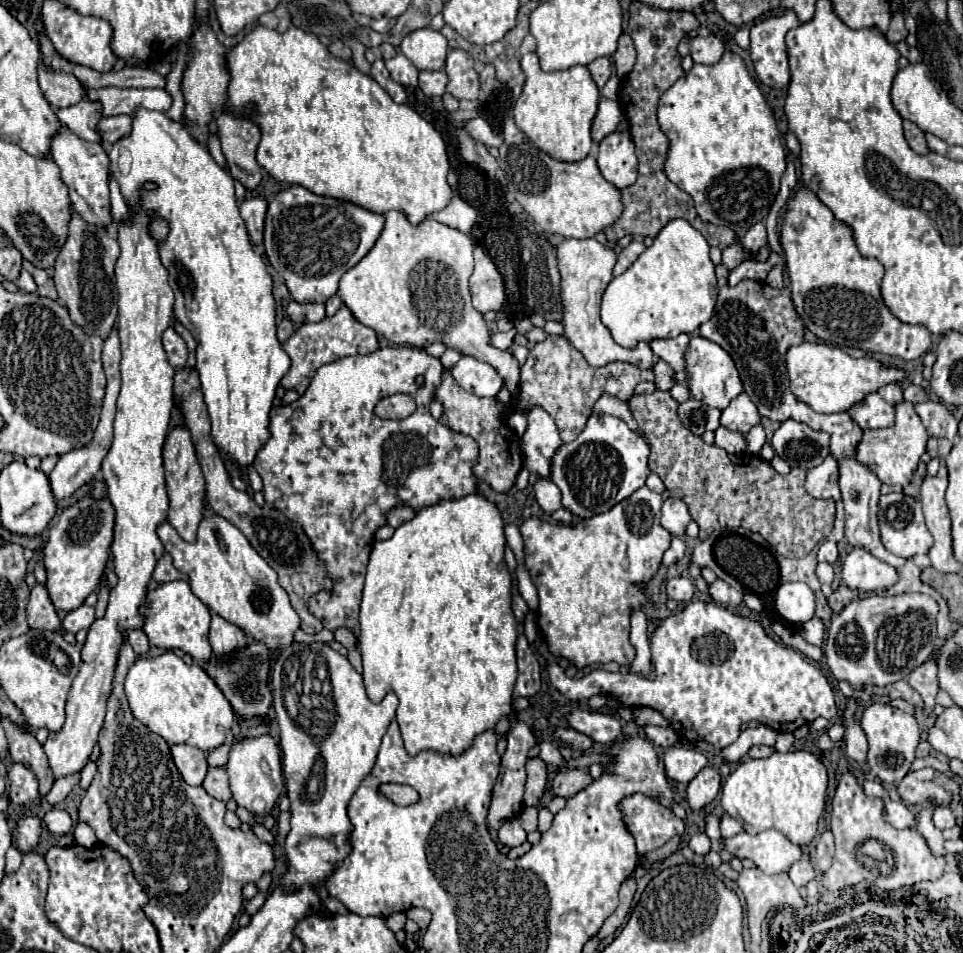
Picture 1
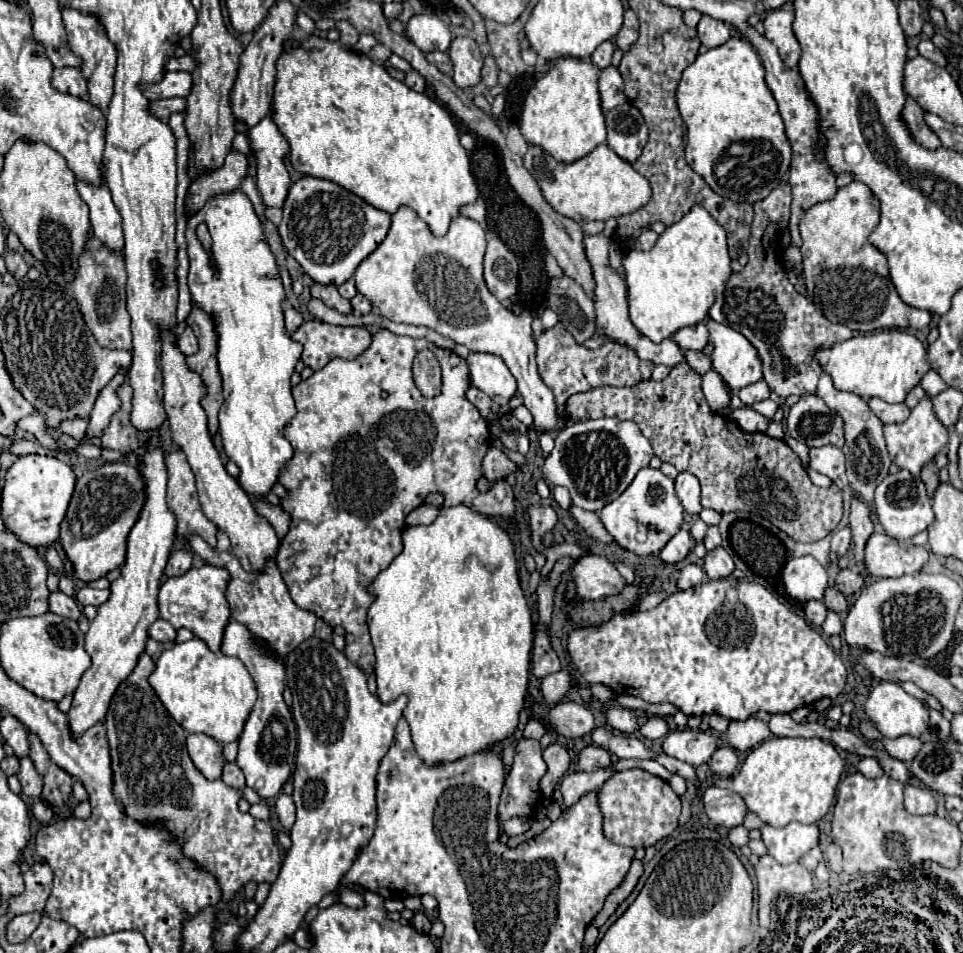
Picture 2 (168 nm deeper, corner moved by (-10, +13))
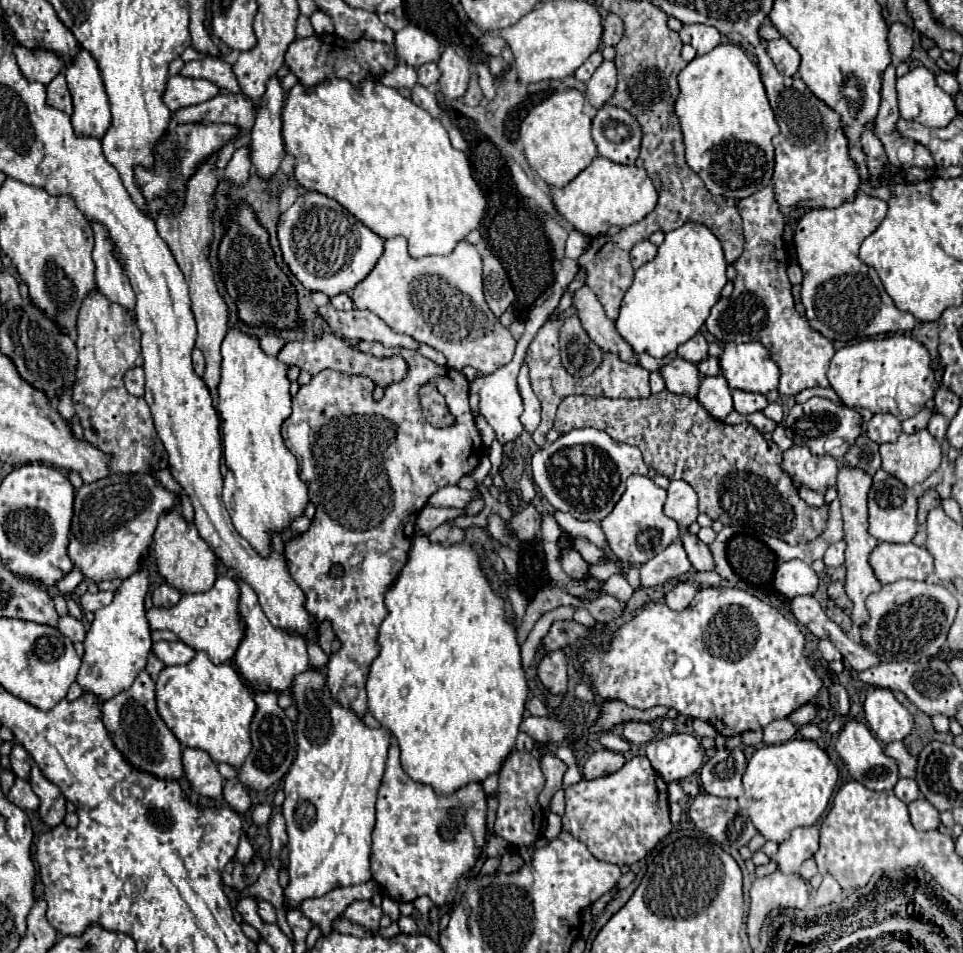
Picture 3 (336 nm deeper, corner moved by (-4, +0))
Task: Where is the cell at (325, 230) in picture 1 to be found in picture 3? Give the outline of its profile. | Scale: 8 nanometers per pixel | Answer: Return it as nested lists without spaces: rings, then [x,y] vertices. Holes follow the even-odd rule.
[[[308,191],[280,215],[278,239],[284,261],[290,271],[310,291],[322,291],[330,297],[348,293],[374,269],[384,251],[384,241],[348,213],[338,201]]]

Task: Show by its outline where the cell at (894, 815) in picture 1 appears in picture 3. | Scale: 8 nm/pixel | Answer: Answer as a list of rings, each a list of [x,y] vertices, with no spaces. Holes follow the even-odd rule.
[[[924,797],[912,801],[908,805],[908,811],[910,811],[912,825],[918,831],[932,831],[932,829],[940,827],[940,813],[938,813],[938,809],[932,803],[928,803]]]

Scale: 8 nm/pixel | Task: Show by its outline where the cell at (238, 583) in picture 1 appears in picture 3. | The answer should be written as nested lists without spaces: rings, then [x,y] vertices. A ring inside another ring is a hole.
[[[236,579],[242,591],[240,597],[240,615],[246,623],[246,635],[236,651],[234,663],[238,673],[246,679],[246,683],[254,691],[276,691],[282,693],[292,687],[292,681],[296,675],[304,673],[308,669],[308,653],[306,653],[306,641],[300,635],[288,635],[280,629],[276,629],[268,617],[264,615],[256,593],[240,579]]]

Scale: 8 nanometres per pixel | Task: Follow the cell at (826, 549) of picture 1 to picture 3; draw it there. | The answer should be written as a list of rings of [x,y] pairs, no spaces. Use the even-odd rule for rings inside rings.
[[[838,541],[838,543],[830,545],[828,551],[826,551],[826,555],[824,555],[826,567],[840,567],[844,563],[844,549],[846,549],[844,541]]]

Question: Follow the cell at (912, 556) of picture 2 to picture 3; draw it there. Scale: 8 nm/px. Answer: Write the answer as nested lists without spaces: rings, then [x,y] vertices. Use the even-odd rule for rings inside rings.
[[[880,543],[870,555],[870,565],[880,583],[900,579],[924,581],[934,573],[934,557],[926,547],[914,543]]]

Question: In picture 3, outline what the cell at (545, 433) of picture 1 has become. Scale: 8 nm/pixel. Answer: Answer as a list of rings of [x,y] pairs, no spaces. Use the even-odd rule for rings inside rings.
[[[394,237],[384,243],[384,255],[372,269],[372,273],[354,287],[352,301],[358,309],[368,309],[376,313],[392,331],[412,335],[416,341],[426,343],[440,353],[444,353],[448,367],[462,369],[472,365],[480,371],[496,371],[498,367],[508,365],[512,359],[516,341],[506,327],[494,317],[490,307],[484,301],[482,291],[482,259],[474,245],[460,241],[460,245],[446,257],[422,257],[412,259],[408,255],[408,243],[404,237]]]

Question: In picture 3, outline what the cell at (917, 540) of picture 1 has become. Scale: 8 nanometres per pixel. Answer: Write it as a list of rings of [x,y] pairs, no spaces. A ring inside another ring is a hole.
[[[888,477],[888,479],[880,481],[880,483],[874,483],[870,487],[870,493],[868,493],[868,511],[870,511],[870,529],[868,531],[878,541],[886,541],[886,543],[910,543],[912,537],[918,531],[916,509],[918,509],[916,495],[900,479]]]

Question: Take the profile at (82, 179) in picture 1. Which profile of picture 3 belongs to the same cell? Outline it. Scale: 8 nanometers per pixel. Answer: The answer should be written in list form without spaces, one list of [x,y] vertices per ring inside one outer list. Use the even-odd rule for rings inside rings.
[[[92,223],[96,245],[94,245],[94,263],[96,263],[96,285],[98,291],[112,303],[122,305],[130,315],[134,315],[134,293],[112,253],[108,241],[108,231],[100,223]]]

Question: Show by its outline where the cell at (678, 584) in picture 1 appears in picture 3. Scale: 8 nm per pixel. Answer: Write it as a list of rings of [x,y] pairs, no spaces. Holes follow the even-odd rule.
[[[678,583],[672,591],[666,593],[664,601],[672,611],[684,611],[696,595],[696,587],[692,583]]]

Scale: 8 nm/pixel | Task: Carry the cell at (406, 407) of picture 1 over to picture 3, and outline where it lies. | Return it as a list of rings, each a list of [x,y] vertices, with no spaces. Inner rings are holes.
[[[322,335],[320,339],[314,339],[314,341],[294,341],[294,343],[286,343],[282,347],[282,351],[278,353],[278,361],[284,363],[286,367],[298,367],[298,369],[304,369],[308,371],[310,375],[316,375],[318,371],[322,369],[336,369],[336,371],[342,371],[342,373],[350,373],[350,375],[364,375],[368,379],[374,381],[376,389],[373,391],[373,397],[381,399],[384,395],[384,389],[396,381],[402,381],[408,373],[408,365],[402,357],[372,357],[372,355],[366,355],[362,351],[356,351],[350,343],[346,343],[344,339],[336,337],[336,335]]]

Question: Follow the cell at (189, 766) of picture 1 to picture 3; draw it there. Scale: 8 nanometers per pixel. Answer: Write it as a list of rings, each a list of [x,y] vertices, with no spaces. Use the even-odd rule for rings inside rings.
[[[184,749],[182,751],[182,765],[184,777],[188,779],[190,787],[210,799],[222,799],[222,777],[216,769],[216,763],[210,755],[202,749]]]

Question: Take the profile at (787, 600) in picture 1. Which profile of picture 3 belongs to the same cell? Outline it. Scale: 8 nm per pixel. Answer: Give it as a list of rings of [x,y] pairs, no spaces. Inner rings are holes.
[[[790,559],[778,565],[774,585],[788,599],[796,595],[812,595],[818,589],[818,575],[802,559]]]

